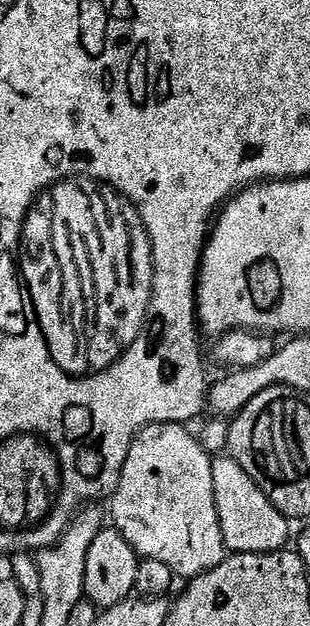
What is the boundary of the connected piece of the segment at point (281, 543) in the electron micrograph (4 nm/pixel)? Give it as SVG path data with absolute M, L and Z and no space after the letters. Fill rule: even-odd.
M220 454L212 459L213 494L216 495L217 517L220 519L224 546L228 553L281 552L288 547L292 525L287 517L265 498L261 486L241 470L241 466L230 454Z

